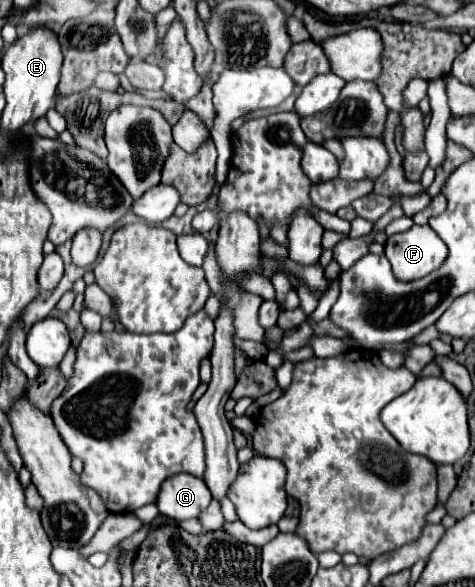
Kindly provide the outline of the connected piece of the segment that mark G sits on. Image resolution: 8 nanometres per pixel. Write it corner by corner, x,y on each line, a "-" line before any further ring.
177,474
167,478
157,498
157,508
163,516
173,520
197,518
211,502
205,482
191,474

